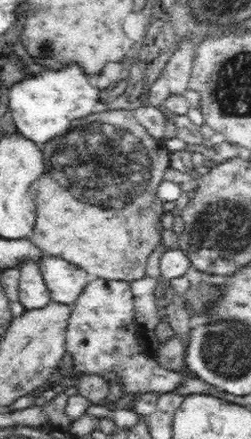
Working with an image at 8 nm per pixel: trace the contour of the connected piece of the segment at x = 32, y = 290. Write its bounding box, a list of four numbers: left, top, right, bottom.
[17,260,52,311]

